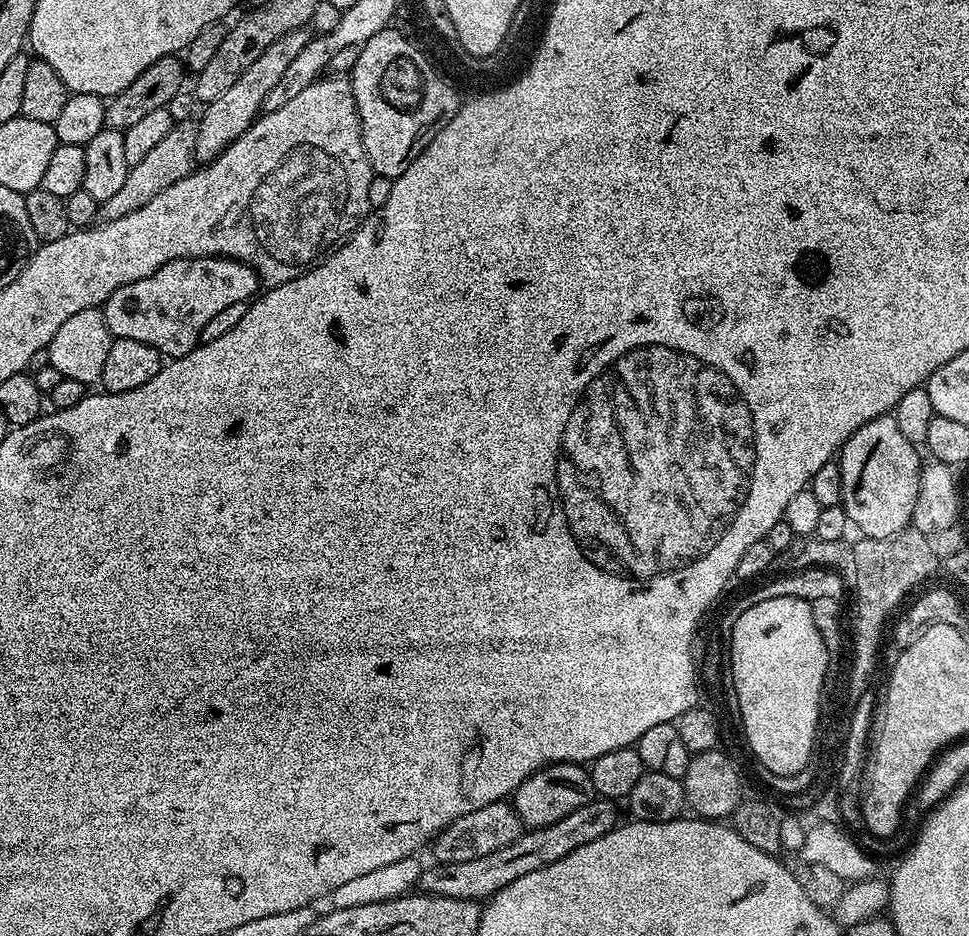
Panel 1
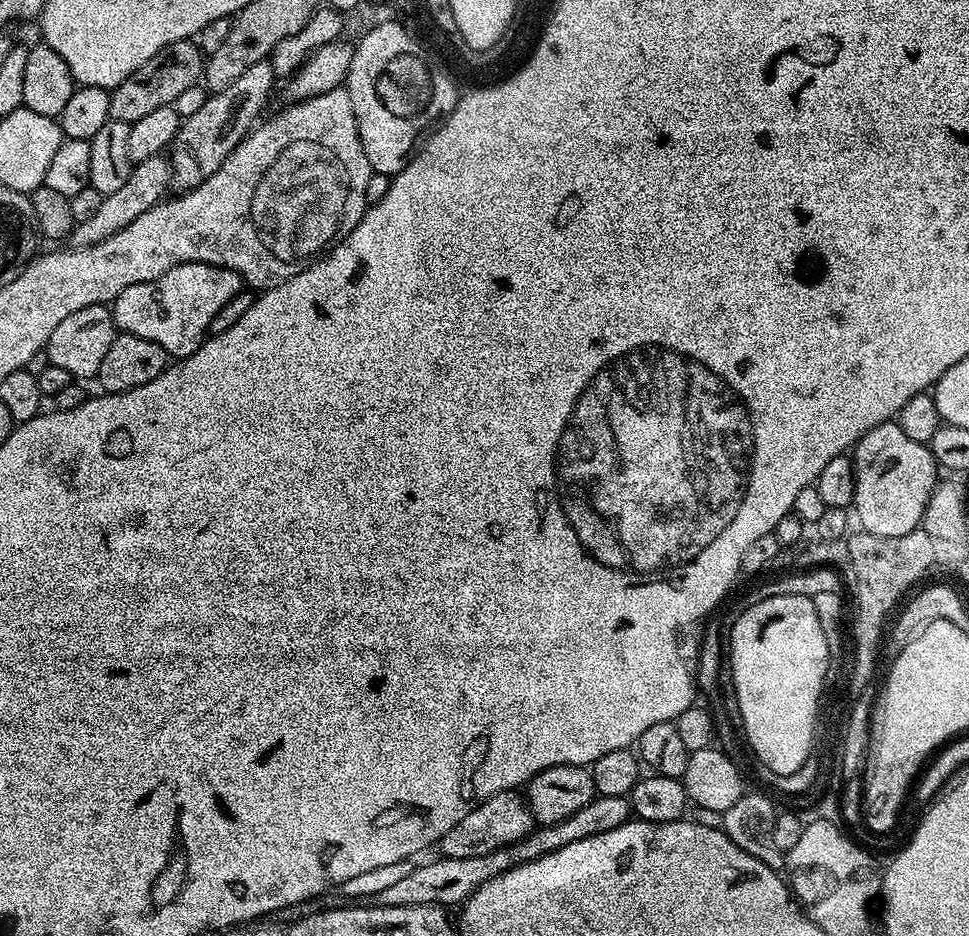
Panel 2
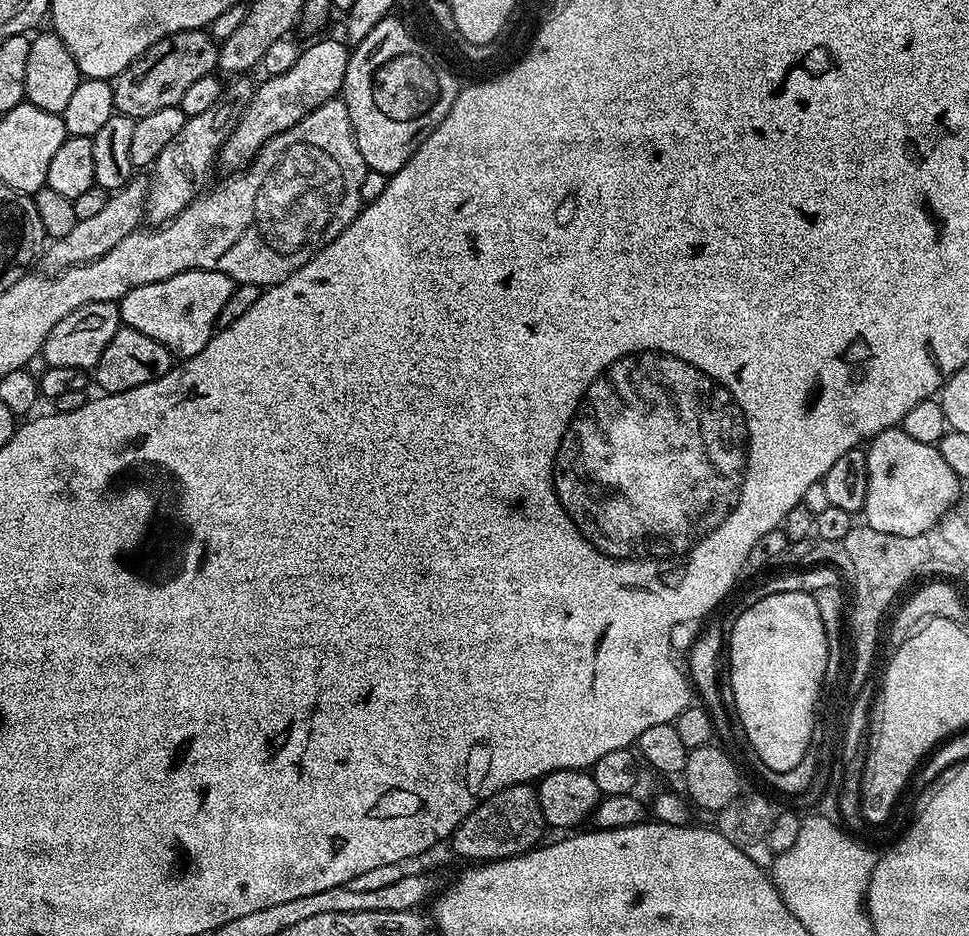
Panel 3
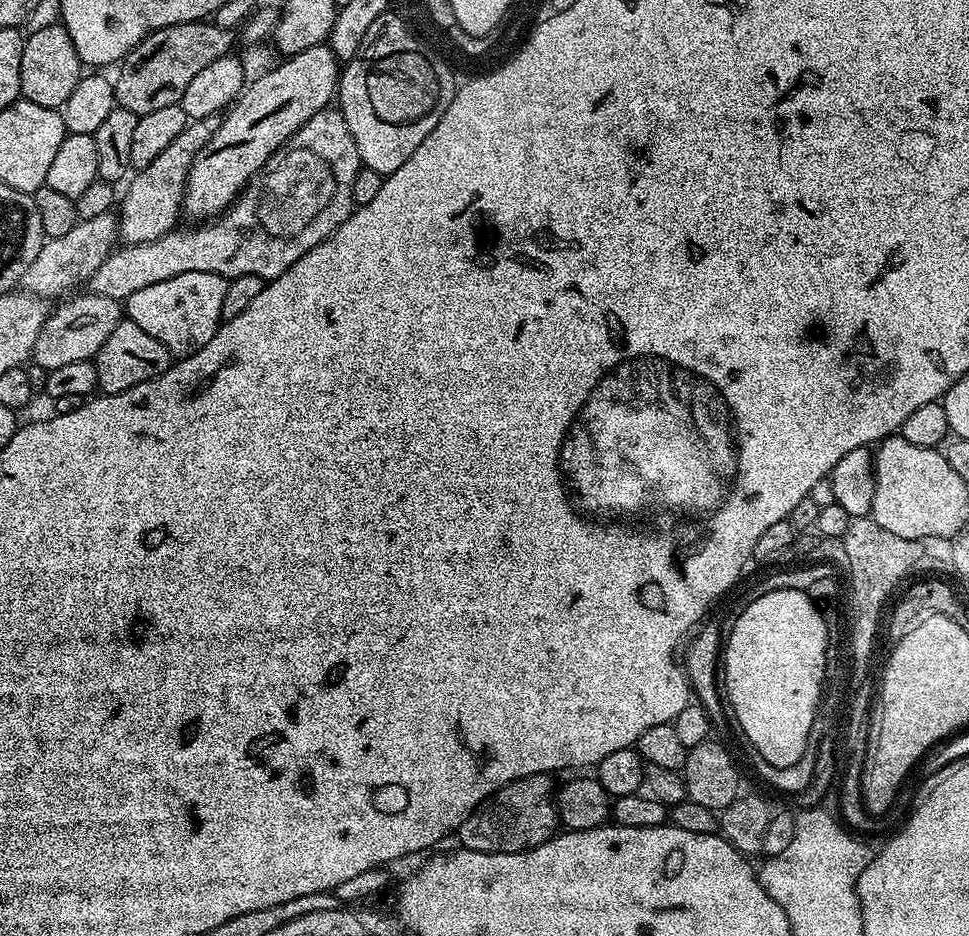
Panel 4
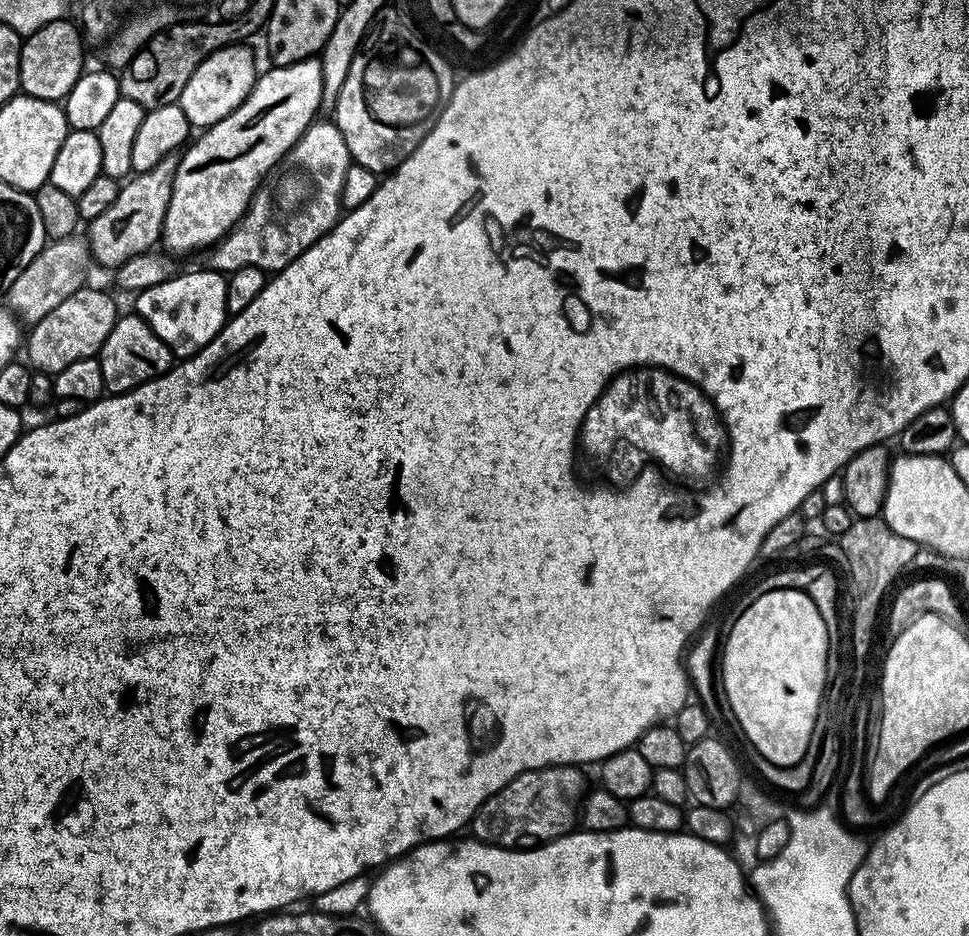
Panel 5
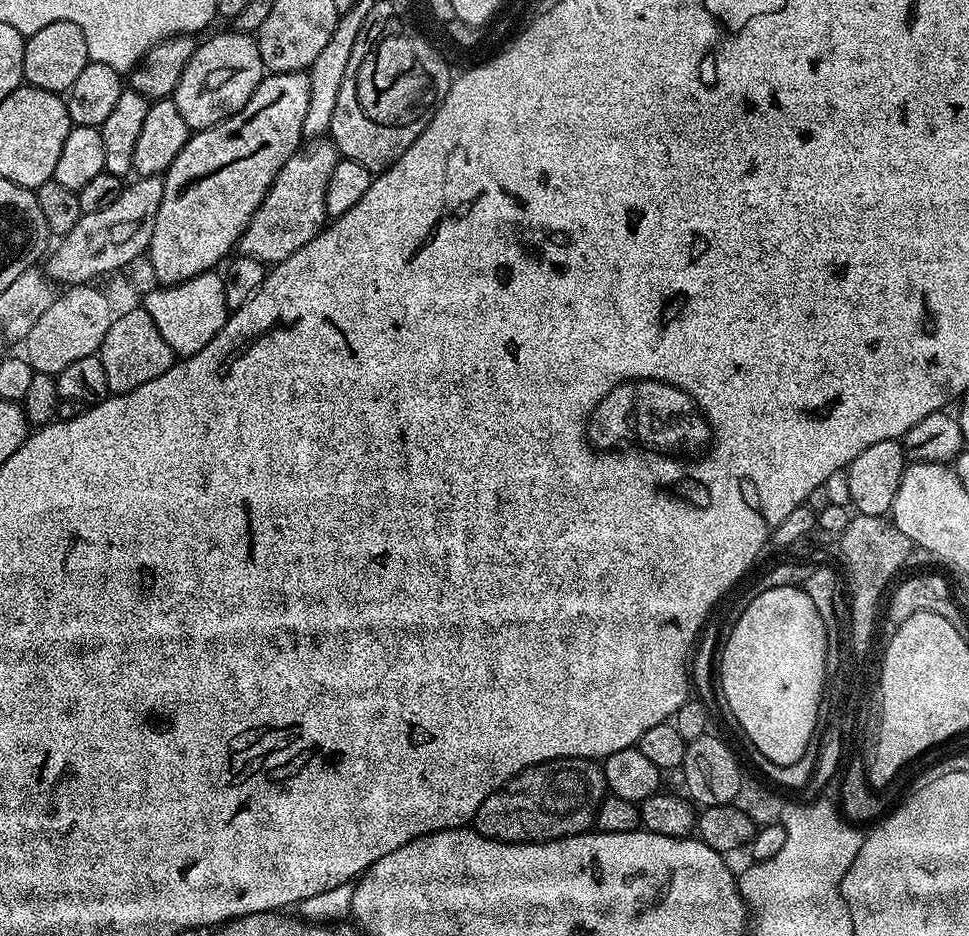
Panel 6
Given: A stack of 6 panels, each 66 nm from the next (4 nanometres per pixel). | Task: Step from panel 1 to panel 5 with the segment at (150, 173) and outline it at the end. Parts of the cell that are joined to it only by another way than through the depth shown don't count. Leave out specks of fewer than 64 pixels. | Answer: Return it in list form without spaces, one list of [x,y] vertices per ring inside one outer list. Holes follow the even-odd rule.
[[[73,234],[66,239],[49,241],[42,251],[34,258],[30,265],[14,278],[6,293],[7,307],[11,309],[17,320],[25,325],[37,324],[54,306],[66,302],[70,294],[77,292],[79,288],[85,287],[88,276],[88,264],[91,265],[91,252],[87,241],[79,235]]]

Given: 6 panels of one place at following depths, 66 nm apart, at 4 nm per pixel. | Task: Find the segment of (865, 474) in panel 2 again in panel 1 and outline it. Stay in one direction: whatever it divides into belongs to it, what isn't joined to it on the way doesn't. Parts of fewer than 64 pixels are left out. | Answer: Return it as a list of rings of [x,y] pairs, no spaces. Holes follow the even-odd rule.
[[[892,414],[866,422],[840,449],[840,503],[846,510],[849,525],[855,531],[857,528],[861,537],[890,539],[911,525],[922,467],[922,459],[916,452],[919,452],[917,445],[906,442]]]

